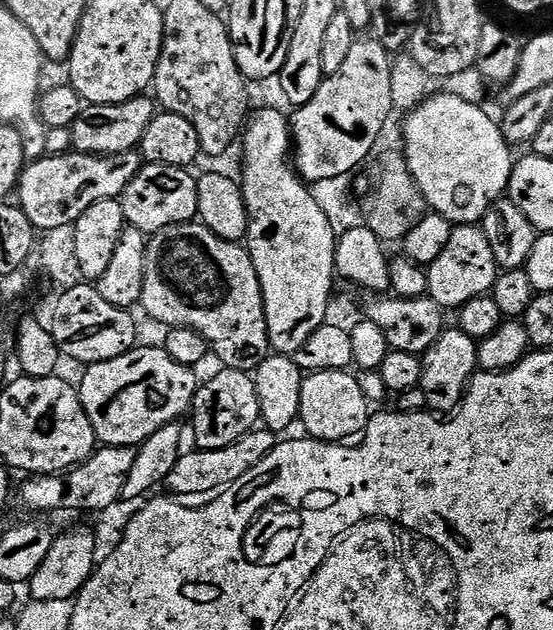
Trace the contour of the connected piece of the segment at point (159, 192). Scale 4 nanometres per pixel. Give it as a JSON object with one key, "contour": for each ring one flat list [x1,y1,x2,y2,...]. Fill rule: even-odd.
{"contour":[[145,164,135,179,128,184,126,191,121,193,118,200,124,209,126,222,131,228,140,229,145,235,155,235,164,229,175,225,186,225,195,222,198,217,198,187,197,178,187,168,170,165]]}

